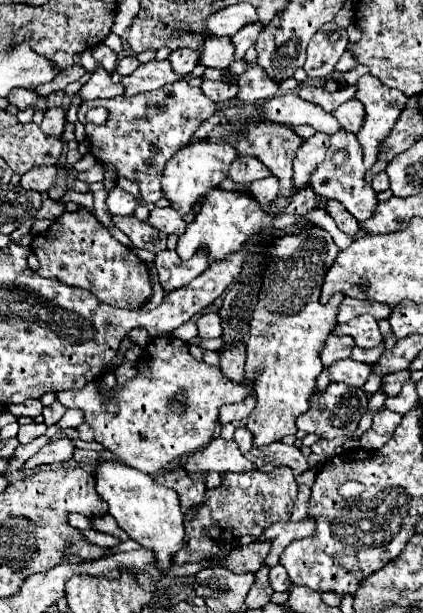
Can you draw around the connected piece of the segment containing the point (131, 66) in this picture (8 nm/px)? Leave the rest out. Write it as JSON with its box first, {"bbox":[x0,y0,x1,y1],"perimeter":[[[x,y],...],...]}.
{"bbox":[116,55,138,75],"perimeter":[[[128,55],[128,57],[122,57],[120,61],[118,61],[118,67],[116,67],[116,73],[118,75],[130,75],[130,73],[134,73],[138,69],[138,59],[134,57],[134,55]]]}

